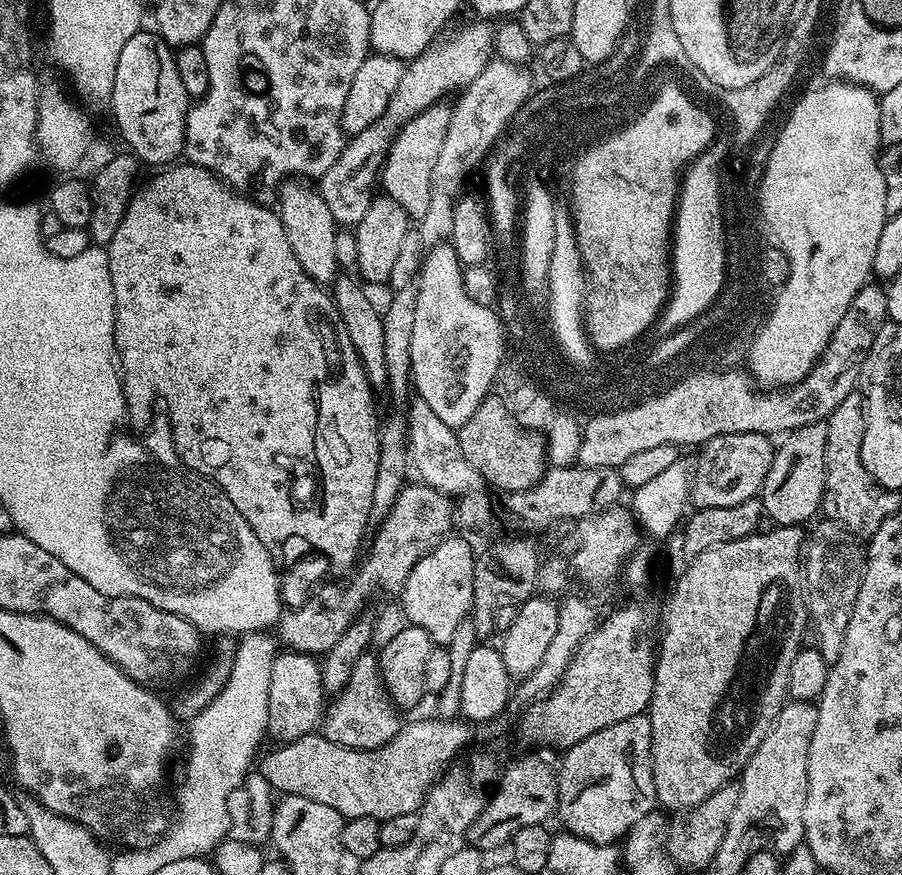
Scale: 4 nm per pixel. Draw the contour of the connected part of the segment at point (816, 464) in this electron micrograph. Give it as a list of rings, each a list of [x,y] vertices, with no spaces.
[[[819,420],[810,426],[795,428],[793,432],[787,433],[775,445],[772,461],[770,462],[770,474],[766,474],[766,482],[760,487],[758,499],[764,504],[764,515],[776,526],[804,526],[813,519],[815,512],[821,511],[824,503],[824,491],[826,490],[826,434],[828,425]]]

